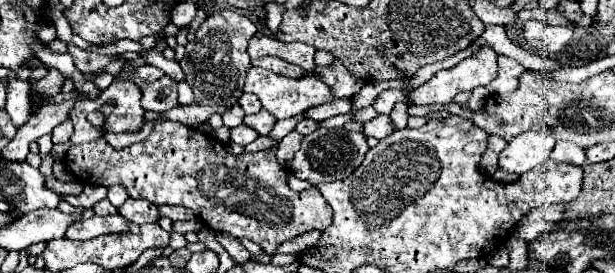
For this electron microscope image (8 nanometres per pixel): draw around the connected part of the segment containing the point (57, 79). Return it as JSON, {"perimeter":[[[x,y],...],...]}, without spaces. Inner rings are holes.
{"perimeter":[[[48,67],[48,75],[46,75],[44,79],[40,79],[40,81],[34,81],[34,83],[32,83],[32,95],[34,95],[34,91],[44,93],[44,95],[48,95],[48,97],[58,95],[60,89],[62,89],[62,83],[64,83],[64,77],[60,75],[60,71]]]}

